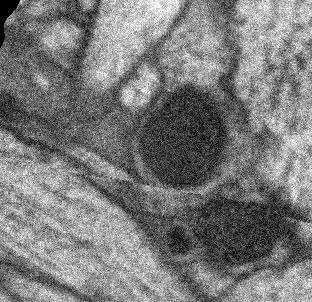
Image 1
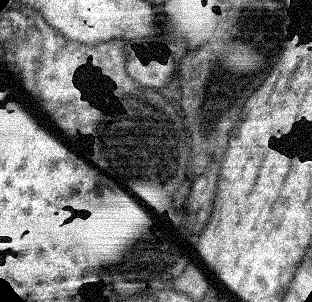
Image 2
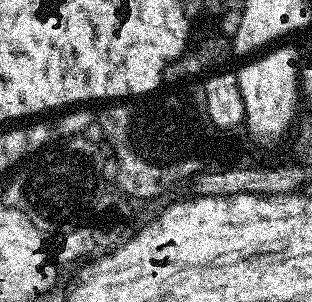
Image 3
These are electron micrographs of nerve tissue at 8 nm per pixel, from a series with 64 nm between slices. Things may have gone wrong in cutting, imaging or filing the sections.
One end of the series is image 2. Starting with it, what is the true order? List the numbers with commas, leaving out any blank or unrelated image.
2, 1, 3

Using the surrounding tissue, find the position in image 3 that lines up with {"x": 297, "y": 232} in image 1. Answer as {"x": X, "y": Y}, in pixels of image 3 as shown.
{"x": 1, "y": 162}

